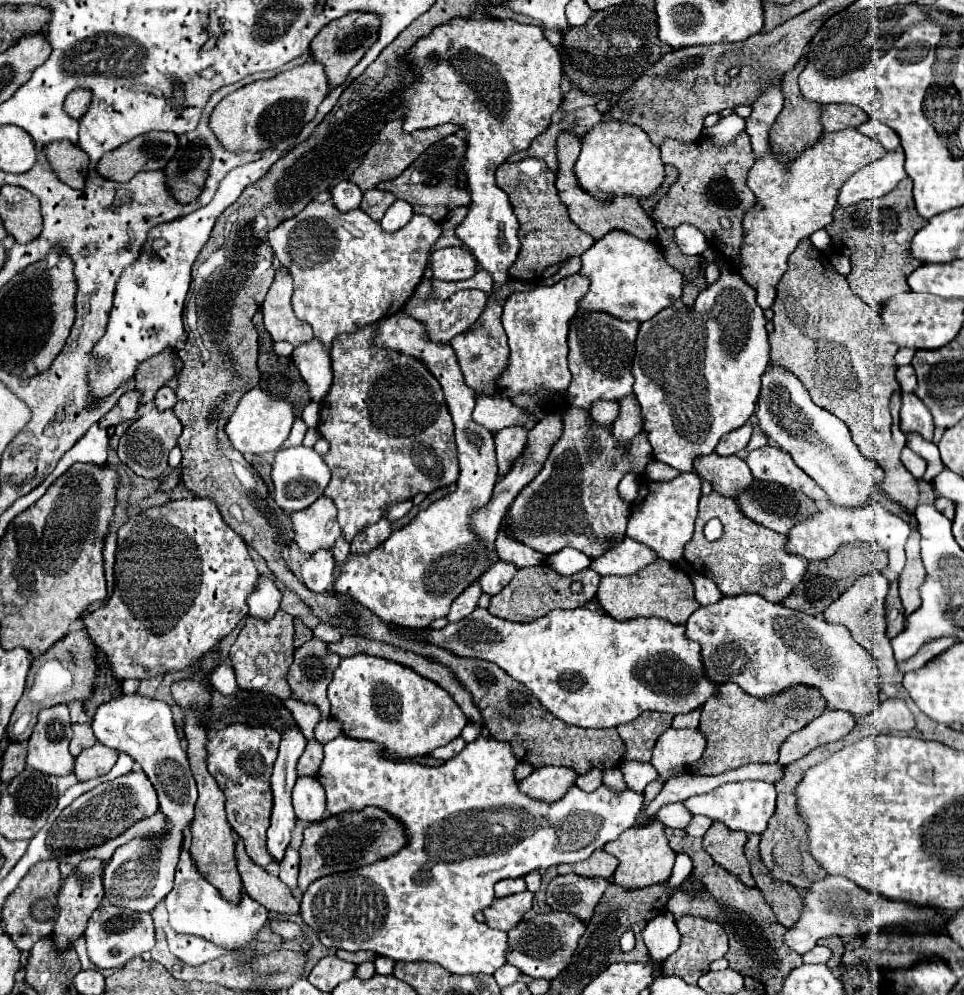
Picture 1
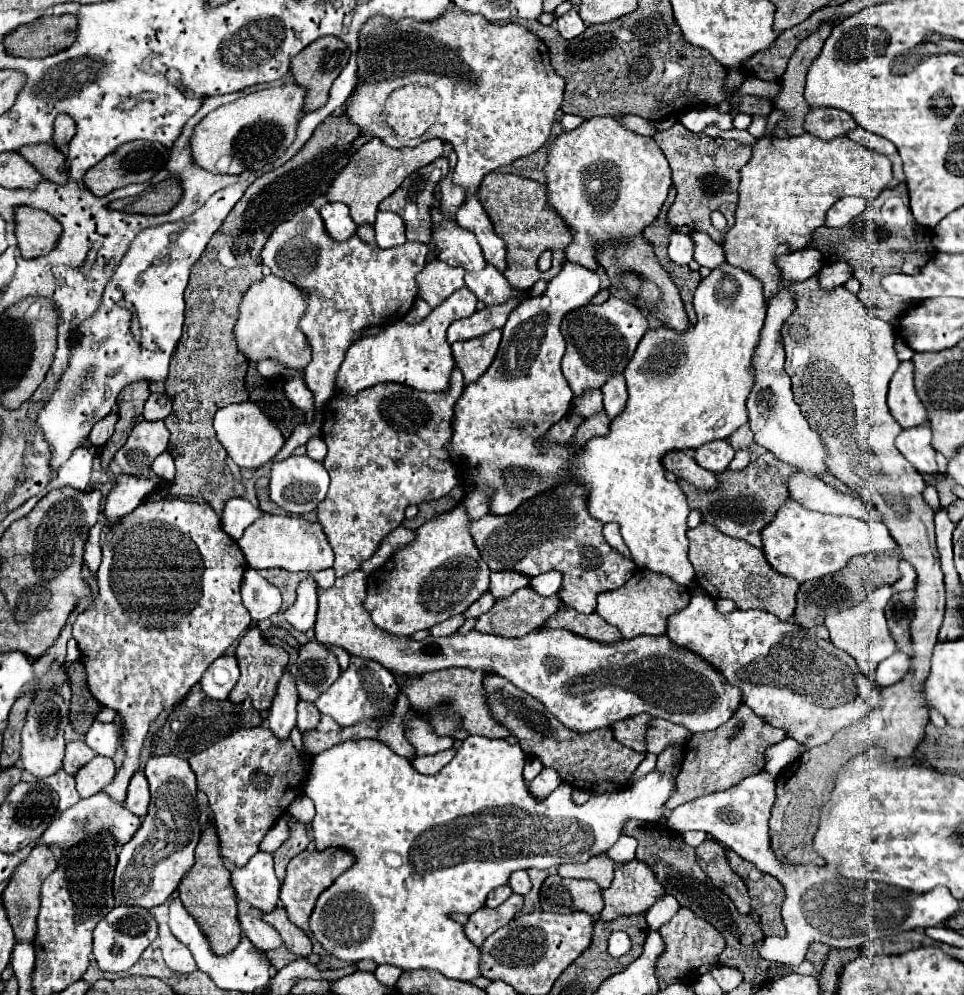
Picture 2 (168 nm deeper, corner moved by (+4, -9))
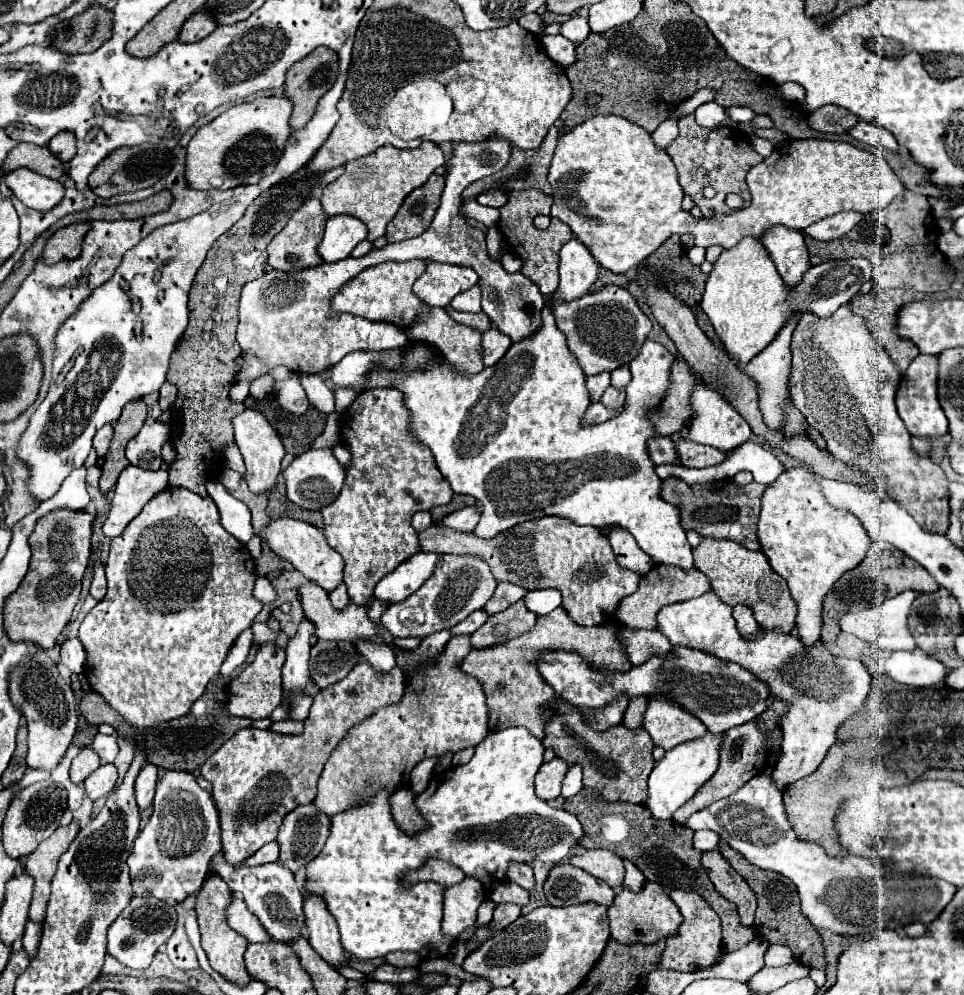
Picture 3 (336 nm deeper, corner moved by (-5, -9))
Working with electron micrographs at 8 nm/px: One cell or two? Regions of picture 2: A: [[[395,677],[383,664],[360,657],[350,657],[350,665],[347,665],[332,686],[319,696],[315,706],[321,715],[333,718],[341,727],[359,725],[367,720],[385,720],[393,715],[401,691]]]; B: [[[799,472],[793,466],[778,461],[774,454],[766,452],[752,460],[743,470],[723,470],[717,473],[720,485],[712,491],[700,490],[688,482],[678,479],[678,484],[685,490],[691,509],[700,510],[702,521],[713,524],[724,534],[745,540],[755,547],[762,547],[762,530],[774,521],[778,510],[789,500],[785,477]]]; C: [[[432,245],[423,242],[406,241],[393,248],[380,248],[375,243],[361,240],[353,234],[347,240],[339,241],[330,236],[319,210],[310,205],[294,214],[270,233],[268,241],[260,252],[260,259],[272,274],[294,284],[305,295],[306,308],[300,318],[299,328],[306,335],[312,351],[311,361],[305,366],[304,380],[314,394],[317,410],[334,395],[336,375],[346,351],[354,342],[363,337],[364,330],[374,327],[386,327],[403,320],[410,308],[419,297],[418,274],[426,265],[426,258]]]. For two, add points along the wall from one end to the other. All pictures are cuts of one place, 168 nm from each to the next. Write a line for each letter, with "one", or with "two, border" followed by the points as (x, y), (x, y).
A: one
B: one
C: one

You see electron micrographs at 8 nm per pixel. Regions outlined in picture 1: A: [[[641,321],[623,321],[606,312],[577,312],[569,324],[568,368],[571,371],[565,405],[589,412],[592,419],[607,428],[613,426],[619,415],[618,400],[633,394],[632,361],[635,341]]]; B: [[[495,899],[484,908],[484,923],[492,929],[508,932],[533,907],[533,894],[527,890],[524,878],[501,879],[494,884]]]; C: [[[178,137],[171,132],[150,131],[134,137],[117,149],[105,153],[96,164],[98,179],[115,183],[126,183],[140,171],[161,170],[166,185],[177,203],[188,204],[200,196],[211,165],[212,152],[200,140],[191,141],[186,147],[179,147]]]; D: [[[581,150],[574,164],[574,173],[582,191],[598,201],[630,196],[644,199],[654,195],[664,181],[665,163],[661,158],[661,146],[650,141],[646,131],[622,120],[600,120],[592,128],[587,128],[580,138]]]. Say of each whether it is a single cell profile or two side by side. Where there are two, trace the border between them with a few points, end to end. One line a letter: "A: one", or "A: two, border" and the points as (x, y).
A: two, border (616, 402), (610, 399), (597, 399), (589, 408), (589, 412)
B: two, border (526, 890), (510, 894), (495, 898)
C: two, border (179, 147), (169, 159), (160, 169)
D: one

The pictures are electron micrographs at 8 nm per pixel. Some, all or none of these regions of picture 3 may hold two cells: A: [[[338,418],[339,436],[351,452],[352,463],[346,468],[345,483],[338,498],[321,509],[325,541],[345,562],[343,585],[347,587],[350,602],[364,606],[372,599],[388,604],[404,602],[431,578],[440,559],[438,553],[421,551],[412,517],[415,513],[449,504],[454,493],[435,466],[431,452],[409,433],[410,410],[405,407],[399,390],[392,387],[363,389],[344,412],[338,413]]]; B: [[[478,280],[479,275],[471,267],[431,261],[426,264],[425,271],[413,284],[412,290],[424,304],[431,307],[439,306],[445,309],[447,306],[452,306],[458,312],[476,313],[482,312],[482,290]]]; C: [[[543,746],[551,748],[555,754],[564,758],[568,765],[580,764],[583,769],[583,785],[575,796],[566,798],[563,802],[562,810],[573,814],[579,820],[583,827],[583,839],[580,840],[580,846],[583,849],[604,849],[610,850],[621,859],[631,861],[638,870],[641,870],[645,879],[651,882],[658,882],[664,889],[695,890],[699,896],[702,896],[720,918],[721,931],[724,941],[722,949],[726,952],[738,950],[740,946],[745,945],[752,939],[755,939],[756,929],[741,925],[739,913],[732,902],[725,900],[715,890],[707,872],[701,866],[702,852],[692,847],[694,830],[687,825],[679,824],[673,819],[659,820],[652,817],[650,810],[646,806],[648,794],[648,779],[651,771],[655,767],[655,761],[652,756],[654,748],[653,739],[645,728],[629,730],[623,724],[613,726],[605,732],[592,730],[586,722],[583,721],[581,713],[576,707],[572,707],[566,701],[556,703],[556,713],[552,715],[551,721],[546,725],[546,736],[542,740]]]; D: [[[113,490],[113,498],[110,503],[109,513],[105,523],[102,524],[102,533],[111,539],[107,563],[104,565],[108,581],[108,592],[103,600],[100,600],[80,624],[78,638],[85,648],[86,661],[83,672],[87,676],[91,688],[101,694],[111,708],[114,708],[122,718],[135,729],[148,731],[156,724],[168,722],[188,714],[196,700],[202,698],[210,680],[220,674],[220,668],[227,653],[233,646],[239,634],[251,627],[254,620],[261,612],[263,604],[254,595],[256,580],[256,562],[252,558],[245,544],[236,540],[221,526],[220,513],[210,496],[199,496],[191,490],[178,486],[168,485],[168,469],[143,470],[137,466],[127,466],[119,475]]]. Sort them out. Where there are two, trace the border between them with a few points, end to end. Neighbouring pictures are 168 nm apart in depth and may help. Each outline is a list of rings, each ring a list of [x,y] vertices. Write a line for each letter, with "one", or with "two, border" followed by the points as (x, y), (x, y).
A: two, border (420, 552), (414, 553), (387, 573), (374, 587), (374, 598)
B: two, border (477, 285), (475, 284), (461, 291), (449, 303), (450, 305)
C: two, border (584, 787), (596, 789), (608, 801), (626, 801), (645, 805)
D: two, border (167, 484), (126, 524), (121, 533), (111, 539)

